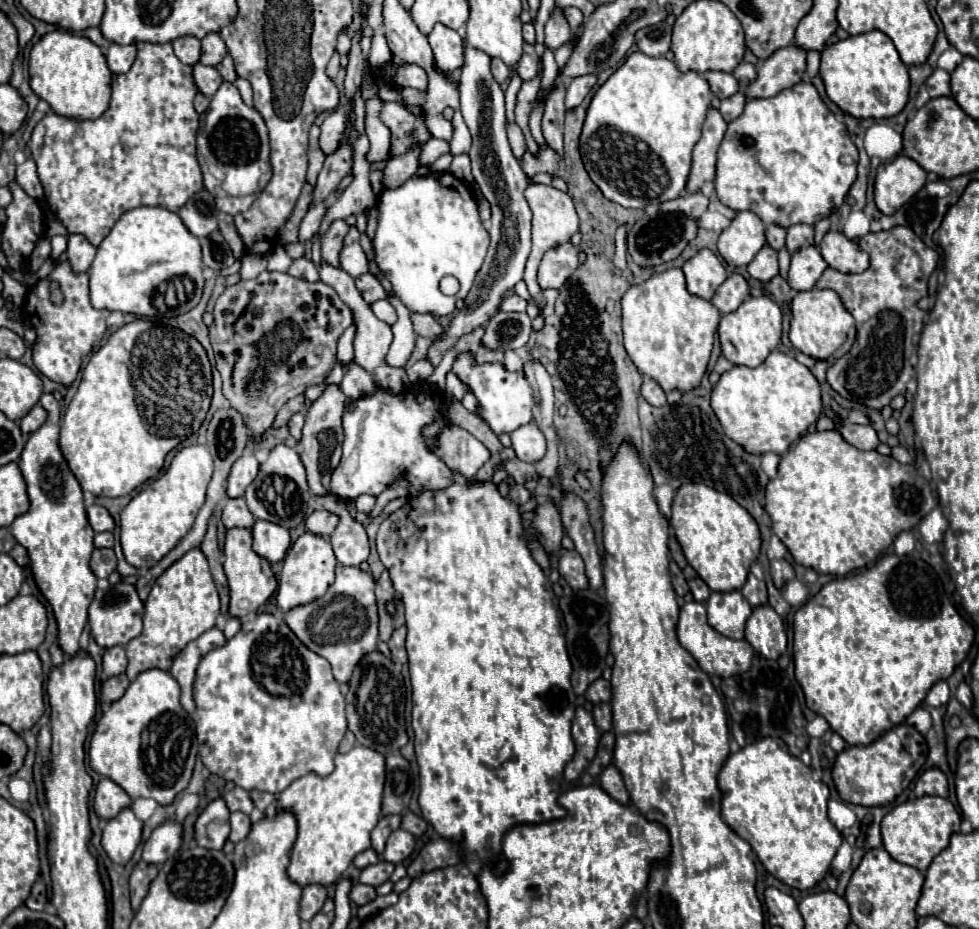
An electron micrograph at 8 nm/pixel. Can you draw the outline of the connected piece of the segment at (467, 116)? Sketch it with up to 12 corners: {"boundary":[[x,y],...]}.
{"boundary":[[464,49],[460,109],[492,205],[474,287],[428,359],[496,315],[530,255],[528,179],[490,57]]}

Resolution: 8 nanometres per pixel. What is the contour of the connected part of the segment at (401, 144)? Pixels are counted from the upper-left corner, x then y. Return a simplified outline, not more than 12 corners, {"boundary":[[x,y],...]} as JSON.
{"boundary":[[384,103],[382,121],[392,131],[392,155],[430,139],[424,117]]}

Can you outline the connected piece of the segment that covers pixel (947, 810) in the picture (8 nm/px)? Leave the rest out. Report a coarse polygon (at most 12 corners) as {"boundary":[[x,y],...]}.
{"boundary":[[924,795],[880,823],[892,859],[924,873],[960,831],[948,799]]}

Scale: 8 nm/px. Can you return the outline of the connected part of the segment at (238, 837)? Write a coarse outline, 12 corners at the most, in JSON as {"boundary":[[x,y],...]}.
{"boundary":[[232,813],[230,841],[238,843],[250,833],[246,813]]}

